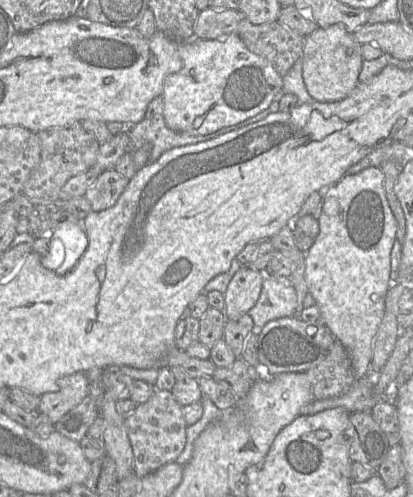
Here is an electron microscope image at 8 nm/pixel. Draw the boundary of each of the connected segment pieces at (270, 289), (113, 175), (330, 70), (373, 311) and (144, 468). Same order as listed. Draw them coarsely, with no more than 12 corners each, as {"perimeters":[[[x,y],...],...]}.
{"perimeters":[[[265,275],[248,315],[261,329],[295,315],[290,277]],[[103,171],[85,193],[92,211],[114,206],[129,181]],[[343,25],[304,42],[302,77],[318,102],[358,86],[363,57]],[[379,167],[344,175],[313,214],[308,292],[370,369],[397,221]],[[155,390],[125,419],[139,478],[175,462],[183,407]]]}

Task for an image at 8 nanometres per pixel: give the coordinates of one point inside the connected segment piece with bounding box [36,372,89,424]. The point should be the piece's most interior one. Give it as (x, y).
(73, 388)

